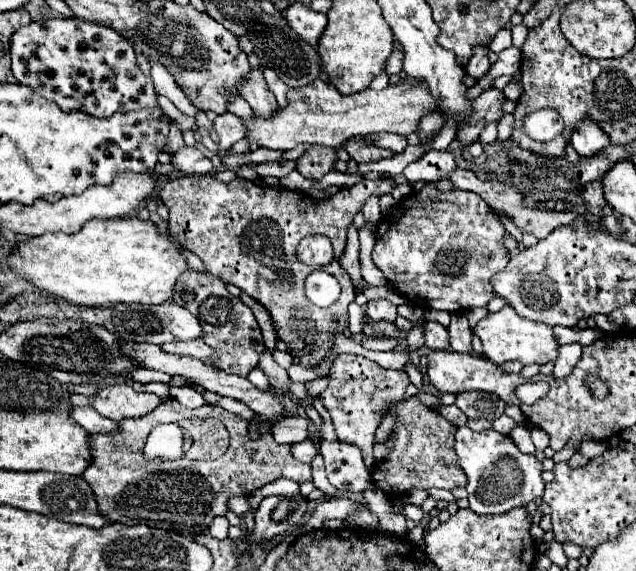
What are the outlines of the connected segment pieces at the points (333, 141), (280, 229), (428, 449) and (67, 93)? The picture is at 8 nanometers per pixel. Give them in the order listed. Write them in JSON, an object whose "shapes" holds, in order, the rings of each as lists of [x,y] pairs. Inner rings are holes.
{"shapes":[[[[316,78],[310,86],[288,88],[286,106],[280,106],[268,118],[252,114],[250,120],[242,118],[246,138],[254,140],[262,148],[270,150],[292,150],[296,144],[322,144],[330,148],[340,148],[344,140],[374,134],[374,132],[394,132],[408,136],[416,132],[422,116],[438,112],[438,102],[430,98],[430,90],[422,82],[390,84],[382,92],[366,88],[358,94],[342,96],[334,86]]],[[[180,176],[166,182],[158,196],[170,210],[172,238],[192,250],[210,274],[258,300],[272,318],[276,338],[288,344],[292,362],[308,368],[328,358],[334,336],[348,328],[348,304],[354,302],[356,290],[348,272],[338,264],[338,256],[346,246],[346,228],[372,194],[384,196],[392,192],[392,186],[394,180],[366,178],[350,188],[340,188],[332,198],[314,202],[298,192],[276,190],[240,178],[220,182],[214,176]],[[308,234],[324,234],[334,246],[336,260],[326,266],[326,272],[340,282],[342,294],[328,308],[314,306],[304,294],[304,280],[312,268],[296,258],[296,246]]],[[[416,396],[400,402],[390,402],[386,412],[396,416],[394,432],[394,452],[378,462],[372,474],[374,486],[378,486],[388,496],[402,496],[414,488],[430,490],[444,488],[452,490],[456,486],[466,486],[466,474],[458,466],[458,458],[454,452],[454,434],[456,426],[452,426],[446,418],[442,418],[436,410],[424,406]]],[[[80,18],[32,22],[12,34],[10,56],[14,78],[66,112],[82,110],[96,118],[108,118],[116,112],[158,106],[152,78],[138,68],[132,46],[106,26],[94,26]]]]}

